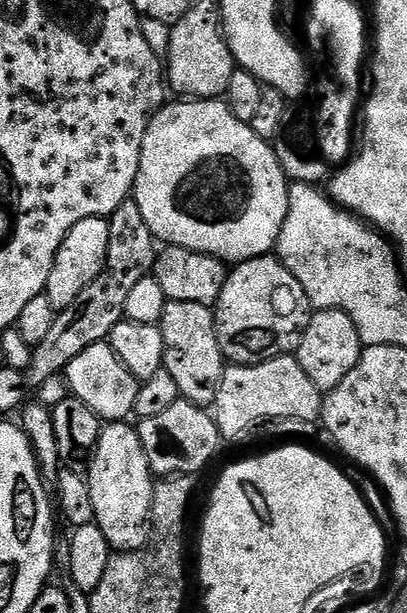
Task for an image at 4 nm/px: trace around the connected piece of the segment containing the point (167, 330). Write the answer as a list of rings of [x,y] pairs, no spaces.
[[[168,300],[163,319],[158,323],[161,334],[165,338],[165,358],[163,368],[177,381],[177,390],[180,397],[193,402],[198,408],[210,409],[217,398],[217,390],[221,386],[221,378],[225,361],[223,351],[217,342],[217,330],[215,329],[215,314],[208,305],[201,302],[177,302]]]

